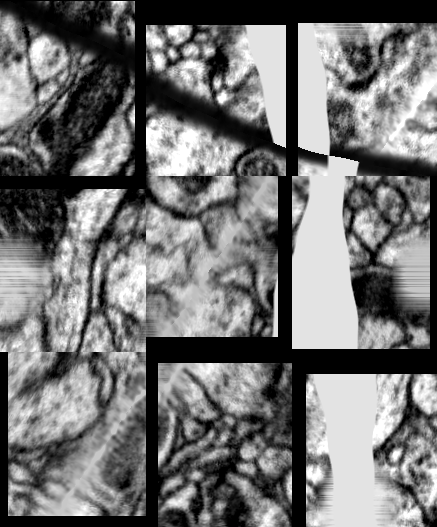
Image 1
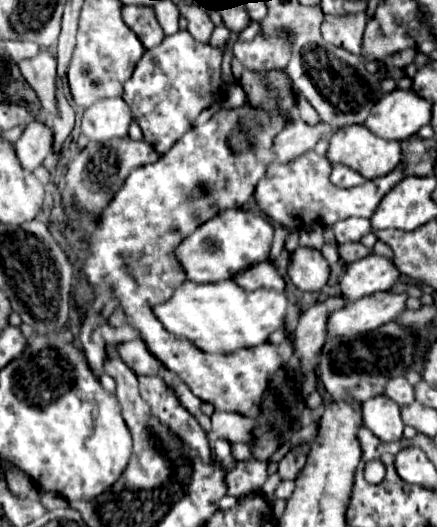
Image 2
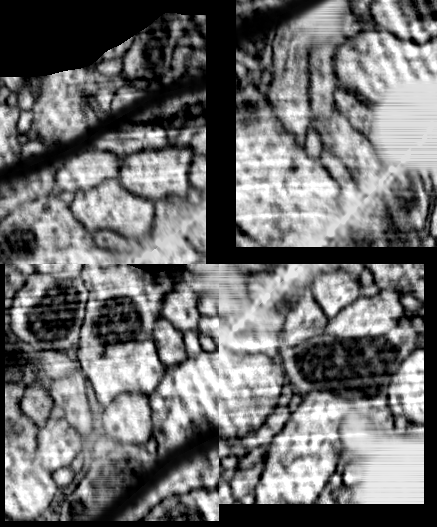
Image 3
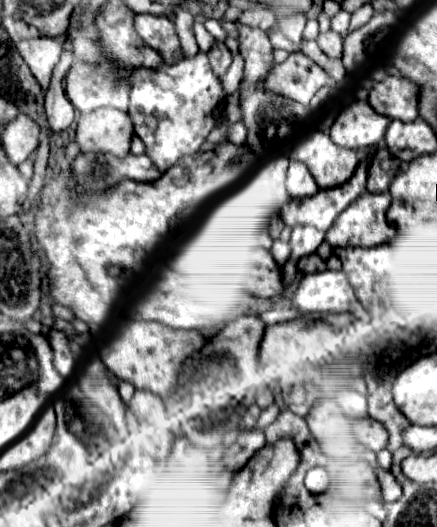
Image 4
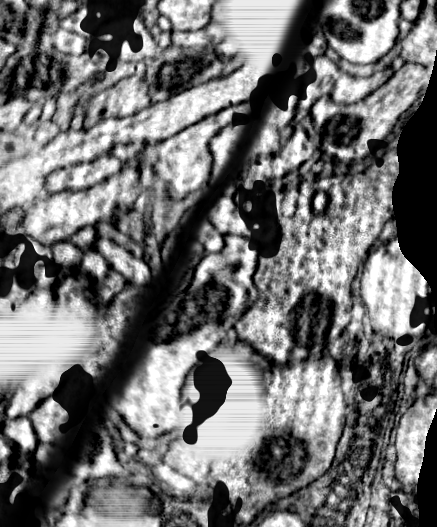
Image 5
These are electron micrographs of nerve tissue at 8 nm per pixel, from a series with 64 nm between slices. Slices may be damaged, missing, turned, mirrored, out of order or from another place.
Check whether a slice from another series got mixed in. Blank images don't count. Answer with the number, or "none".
5

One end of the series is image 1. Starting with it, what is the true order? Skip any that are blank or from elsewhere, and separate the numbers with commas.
1, 3, 2, 4

